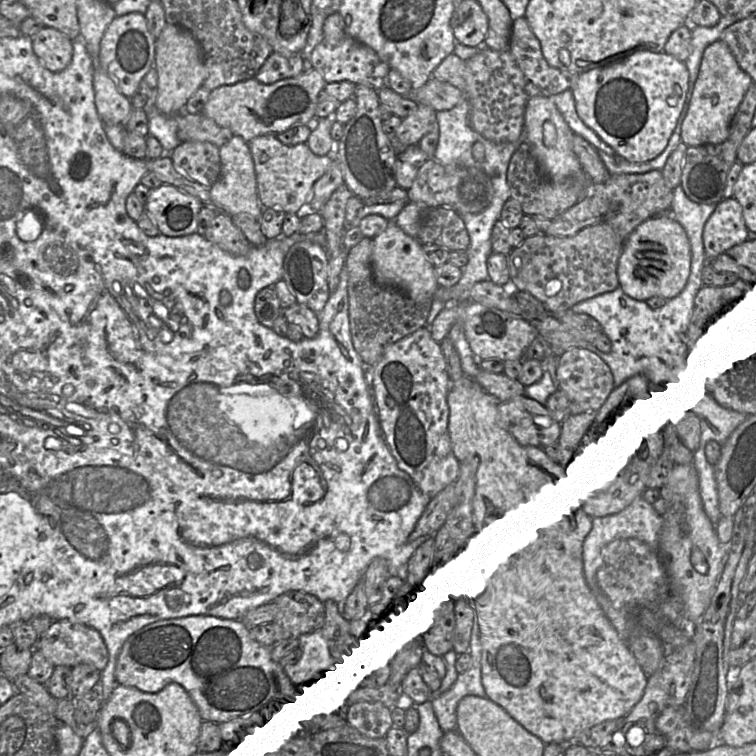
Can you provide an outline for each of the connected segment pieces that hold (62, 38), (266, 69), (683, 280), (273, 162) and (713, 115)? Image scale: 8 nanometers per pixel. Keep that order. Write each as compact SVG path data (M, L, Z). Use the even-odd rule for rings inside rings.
M48 26L32 36L35 55L52 72L60 72L70 64L73 56L72 43L66 34Z
M272 52L260 67L254 79L262 84L272 84L277 81L298 76L304 70L304 59L301 54L284 56Z
M674 216L650 219L626 239L619 260L619 280L621 289L631 298L642 303L664 299L673 304L687 293L693 277L692 242L685 228Z
M271 133L256 137L252 139L251 141L249 141L248 144L249 144L252 158L254 161L256 181L257 181L257 191L258 191L258 196L262 203L262 206L264 208L280 209L285 213L303 214L305 209L308 206L309 198L311 197L311 191L313 189L315 182L319 180L331 166L332 161L334 159L333 155L317 156L309 149L307 143L301 143L294 147L284 145L282 142L279 141L279 139L277 138L277 135L271 134Z
M717 40L706 47L688 114L682 125L682 144L688 147L723 144L732 121L753 80L738 64L729 46Z

